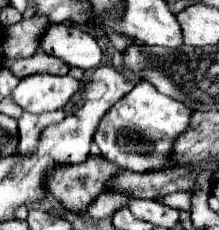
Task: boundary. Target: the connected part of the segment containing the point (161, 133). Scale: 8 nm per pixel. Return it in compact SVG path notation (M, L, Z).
M138 82L134 90L124 94L108 114L102 118L100 128L94 134L94 142L100 148L100 154L118 166L132 172L146 172L156 168L172 166L168 154L172 150L172 138L182 134L188 128L190 112L182 102L176 102L160 94L150 82Z

